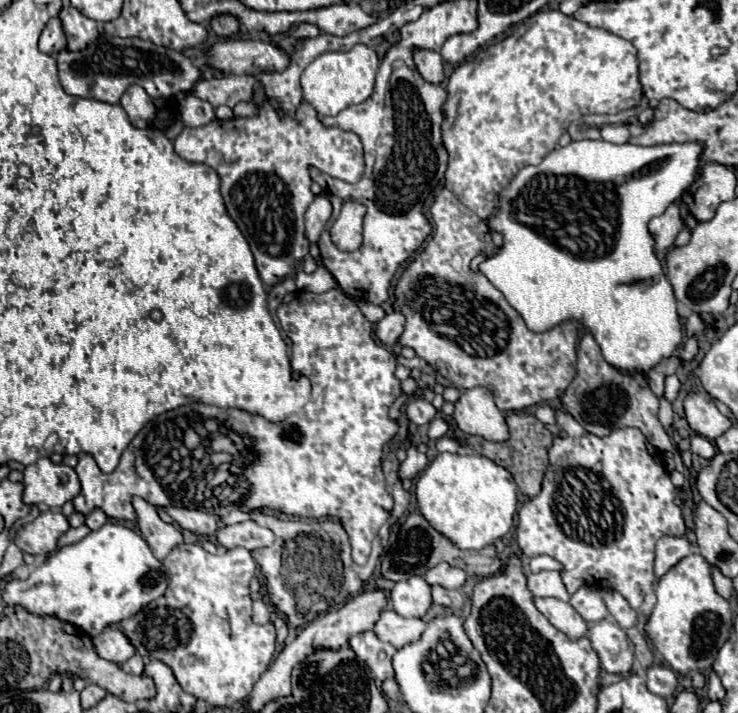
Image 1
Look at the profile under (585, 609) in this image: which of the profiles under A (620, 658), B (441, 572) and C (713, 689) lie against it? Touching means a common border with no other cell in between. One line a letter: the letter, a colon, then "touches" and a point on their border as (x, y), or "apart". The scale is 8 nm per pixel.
A: touches (599, 621)
B: apart
C: apart

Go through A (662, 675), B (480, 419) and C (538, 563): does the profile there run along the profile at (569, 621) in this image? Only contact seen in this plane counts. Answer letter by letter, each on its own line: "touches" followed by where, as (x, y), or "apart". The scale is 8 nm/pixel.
A: apart
B: apart
C: apart

